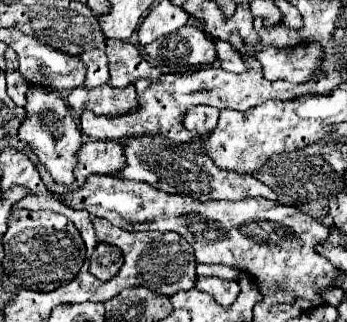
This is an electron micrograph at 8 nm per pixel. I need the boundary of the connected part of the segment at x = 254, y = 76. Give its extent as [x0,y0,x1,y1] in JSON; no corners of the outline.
[80,55,324,143]

